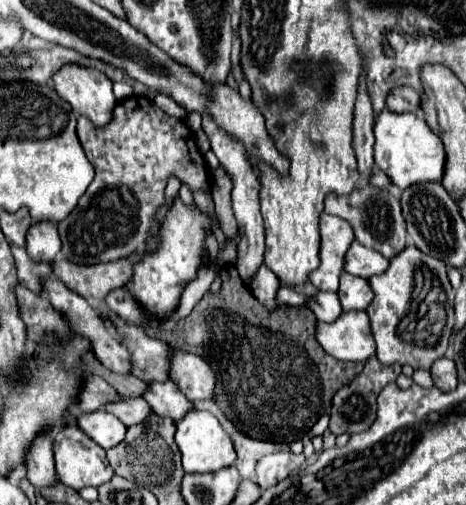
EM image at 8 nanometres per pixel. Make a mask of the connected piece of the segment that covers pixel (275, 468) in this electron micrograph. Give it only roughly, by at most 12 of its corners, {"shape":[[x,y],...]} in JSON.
{"shape":[[291,451],[265,455],[257,463],[257,485],[273,487],[305,461]]}

